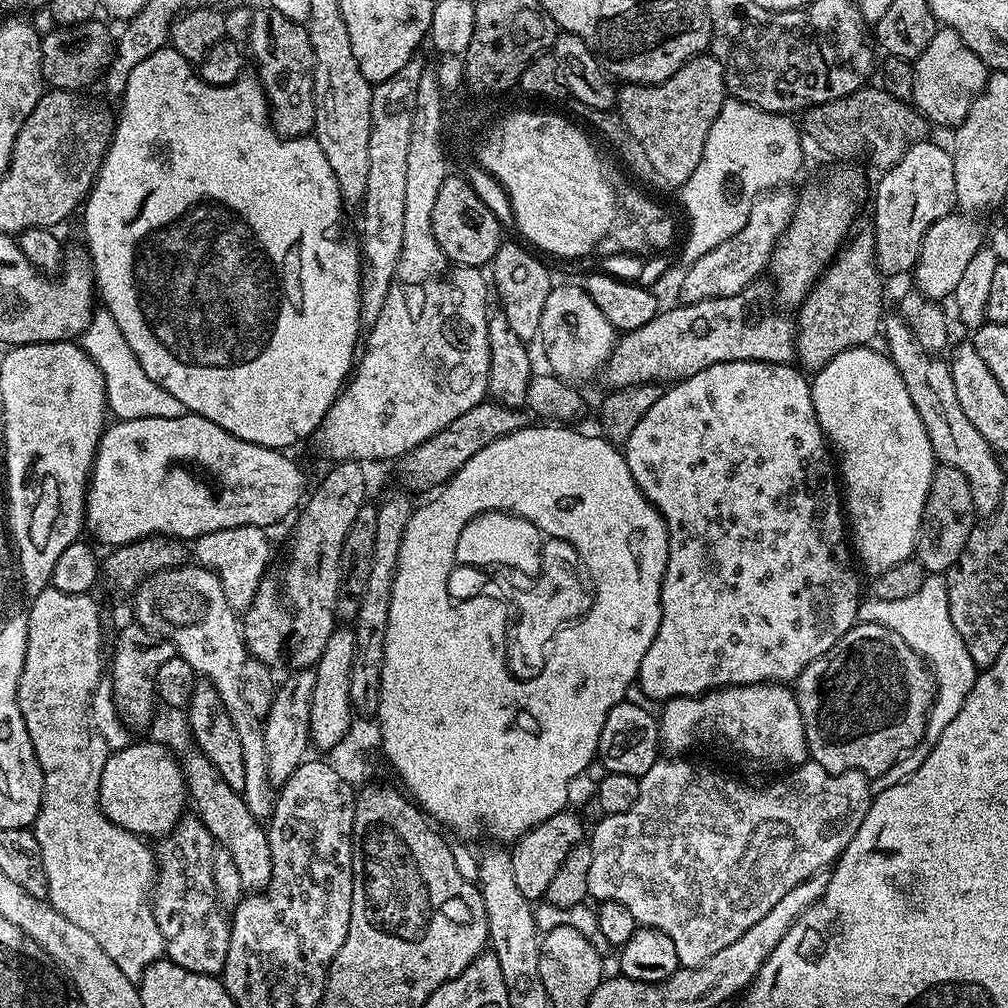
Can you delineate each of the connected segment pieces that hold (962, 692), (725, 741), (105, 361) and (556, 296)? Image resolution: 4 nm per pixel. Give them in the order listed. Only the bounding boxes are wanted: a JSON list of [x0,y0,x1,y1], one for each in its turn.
[[857,575,978,728],[658,683,809,774],[82,306,186,420],[538,283,618,382]]

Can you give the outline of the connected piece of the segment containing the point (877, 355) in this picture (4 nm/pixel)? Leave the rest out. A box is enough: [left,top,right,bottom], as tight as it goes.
[810,346,938,574]

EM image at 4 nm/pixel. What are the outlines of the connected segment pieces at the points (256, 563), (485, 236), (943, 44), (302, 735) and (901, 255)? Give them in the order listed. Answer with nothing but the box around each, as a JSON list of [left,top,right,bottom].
[[190,526,272,612],[434,174,500,269],[911,27,990,129],[262,670,316,786],[871,139,956,277]]

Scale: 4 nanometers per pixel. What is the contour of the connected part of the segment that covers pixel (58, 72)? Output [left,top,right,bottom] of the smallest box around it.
[40,18,114,90]

